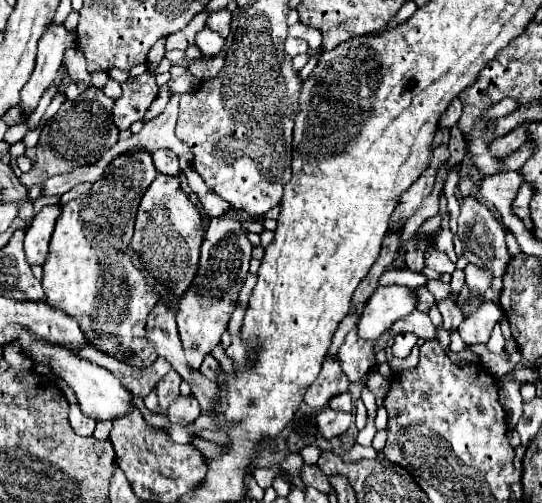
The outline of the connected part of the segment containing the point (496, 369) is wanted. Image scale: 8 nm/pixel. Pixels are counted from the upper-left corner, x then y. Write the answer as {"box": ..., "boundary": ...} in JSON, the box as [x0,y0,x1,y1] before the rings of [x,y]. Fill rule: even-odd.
{"box":[467,344,514,378],"boundary":[[[476,344],[467,346],[470,350],[477,353],[483,363],[487,363],[487,371],[496,378],[504,377],[514,366],[508,360],[508,354],[496,354],[490,352],[484,344]]]}

